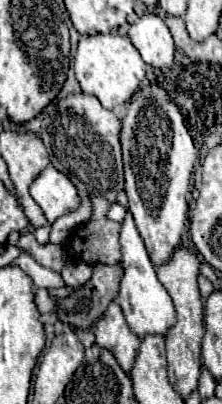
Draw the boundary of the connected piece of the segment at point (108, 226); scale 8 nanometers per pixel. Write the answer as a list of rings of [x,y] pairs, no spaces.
[[[96,196],[92,198],[92,206],[94,206],[92,218],[72,236],[74,256],[90,266],[118,264],[122,258],[122,246],[120,246],[122,226],[106,218],[106,212],[110,208],[108,200]]]

